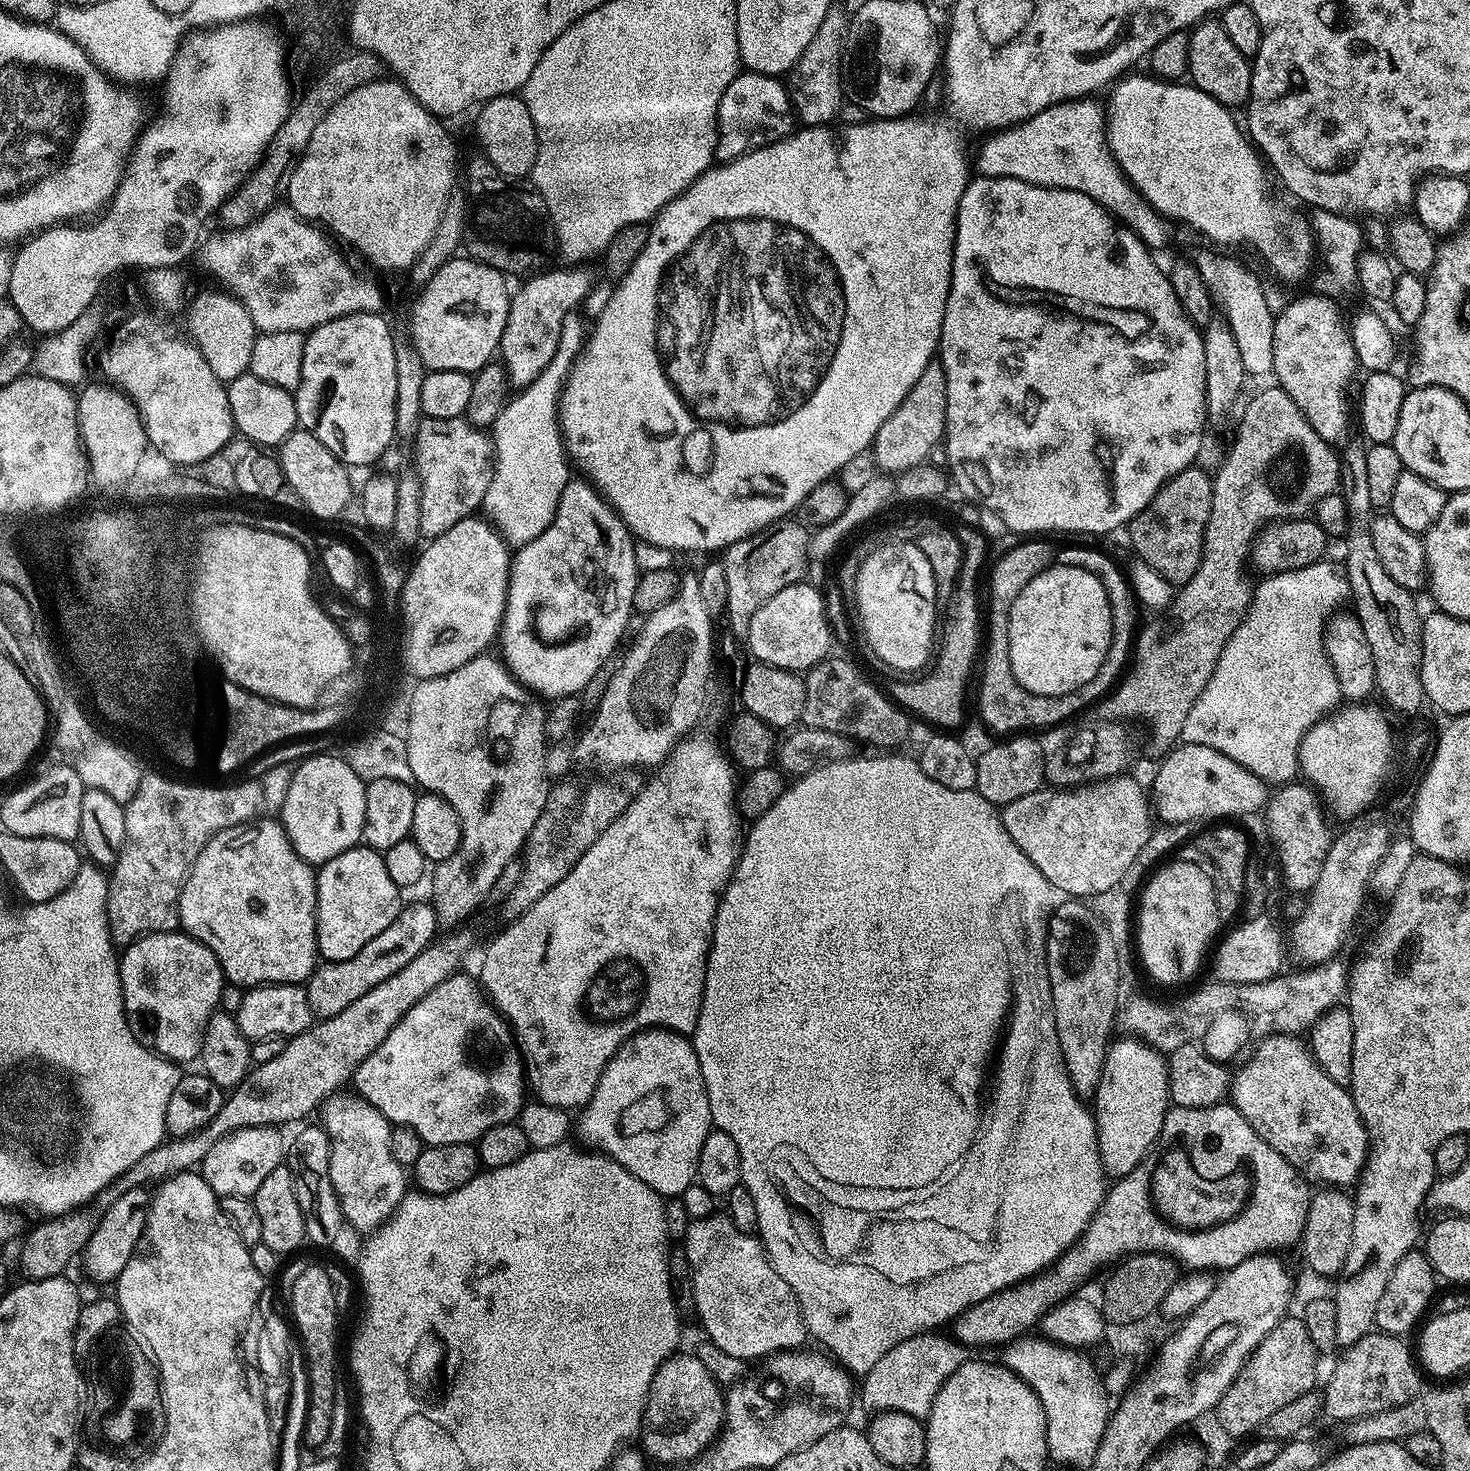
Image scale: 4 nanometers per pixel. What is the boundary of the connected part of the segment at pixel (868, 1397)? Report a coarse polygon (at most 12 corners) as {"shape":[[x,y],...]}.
{"shape":[[942,1332],[894,1346],[863,1377],[870,1412],[927,1417],[972,1358]]}

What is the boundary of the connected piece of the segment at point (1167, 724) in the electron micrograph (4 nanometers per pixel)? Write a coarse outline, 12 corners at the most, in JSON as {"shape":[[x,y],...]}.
{"shape":[[1278,386],[1214,474],[1198,570],[1103,701],[1177,747],[1252,605],[1256,533],[1342,484]]}

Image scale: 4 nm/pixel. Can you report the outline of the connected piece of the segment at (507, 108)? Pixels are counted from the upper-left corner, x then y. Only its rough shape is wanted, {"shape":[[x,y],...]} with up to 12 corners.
{"shape":[[523,95],[479,105],[479,151],[501,177],[527,177],[538,154]]}

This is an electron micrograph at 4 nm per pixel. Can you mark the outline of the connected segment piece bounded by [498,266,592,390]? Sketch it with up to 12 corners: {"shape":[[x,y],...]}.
{"shape":[[576,266],[529,275],[508,301],[498,349],[508,383],[530,386],[562,321],[588,296]]}

